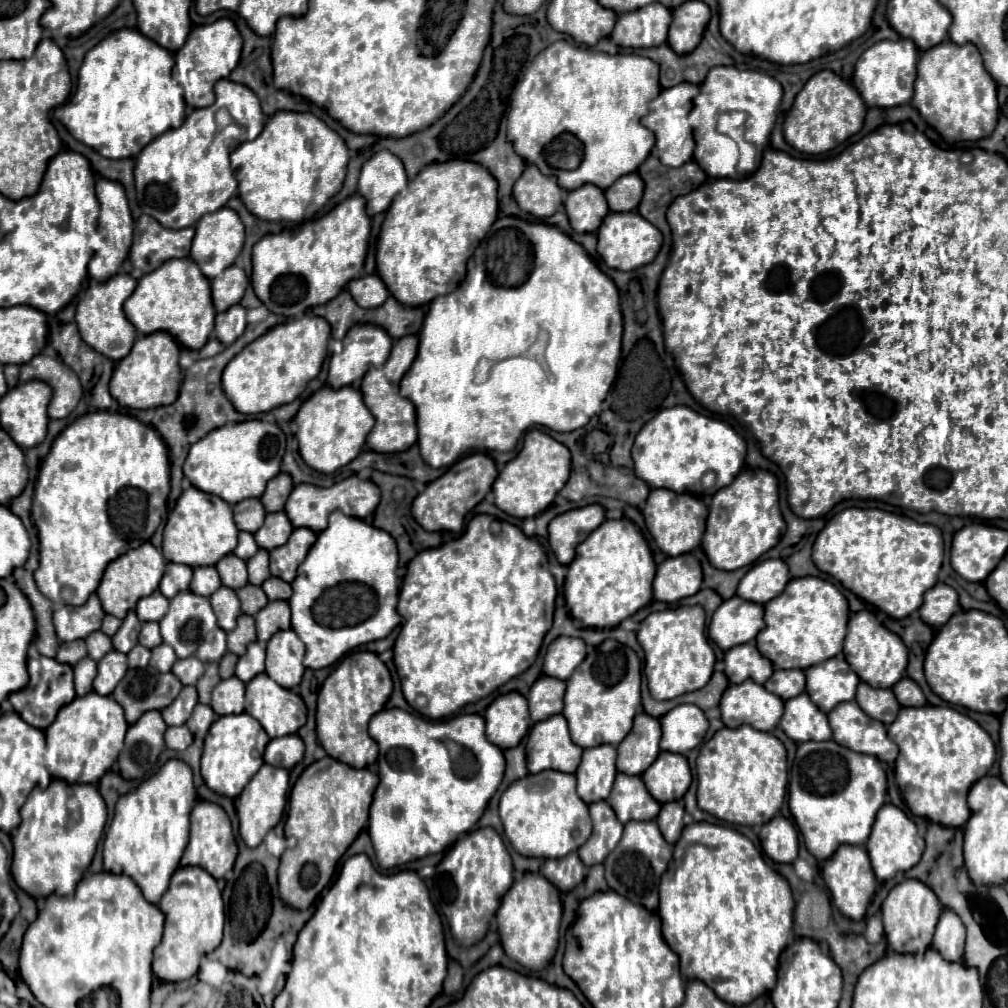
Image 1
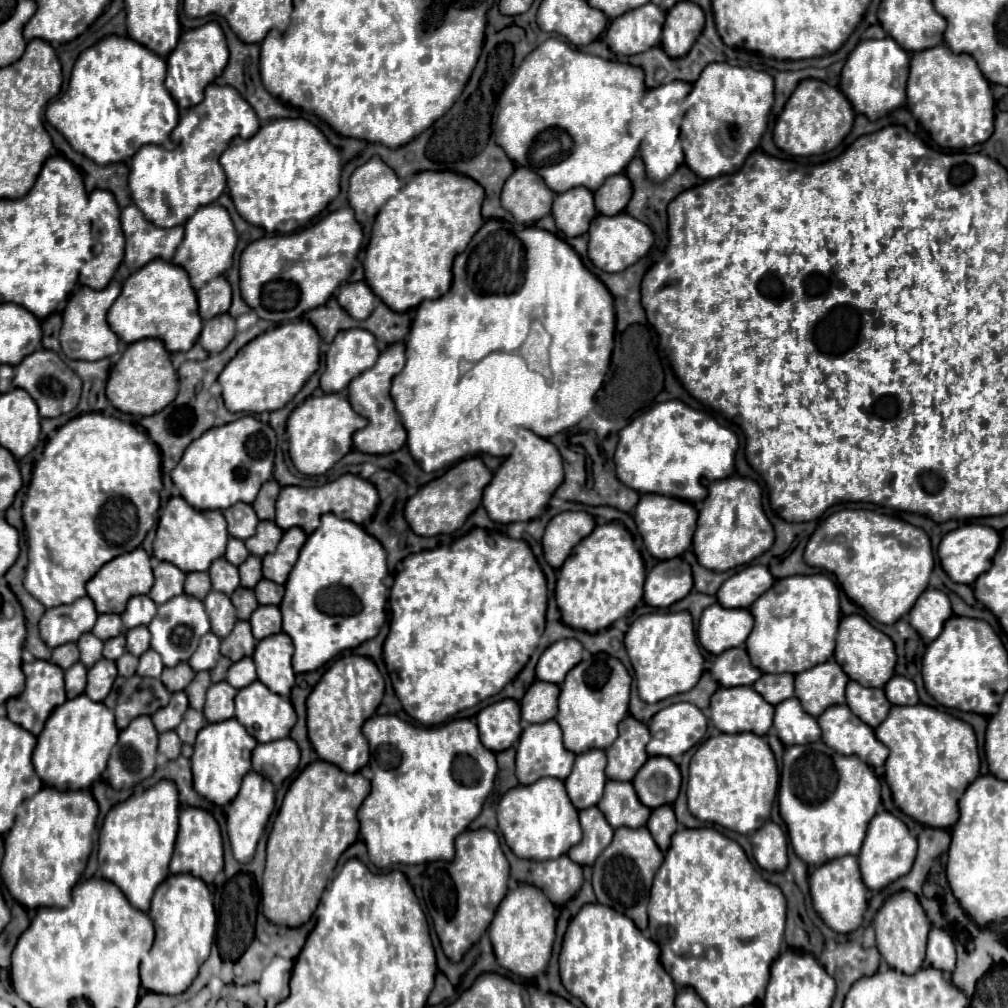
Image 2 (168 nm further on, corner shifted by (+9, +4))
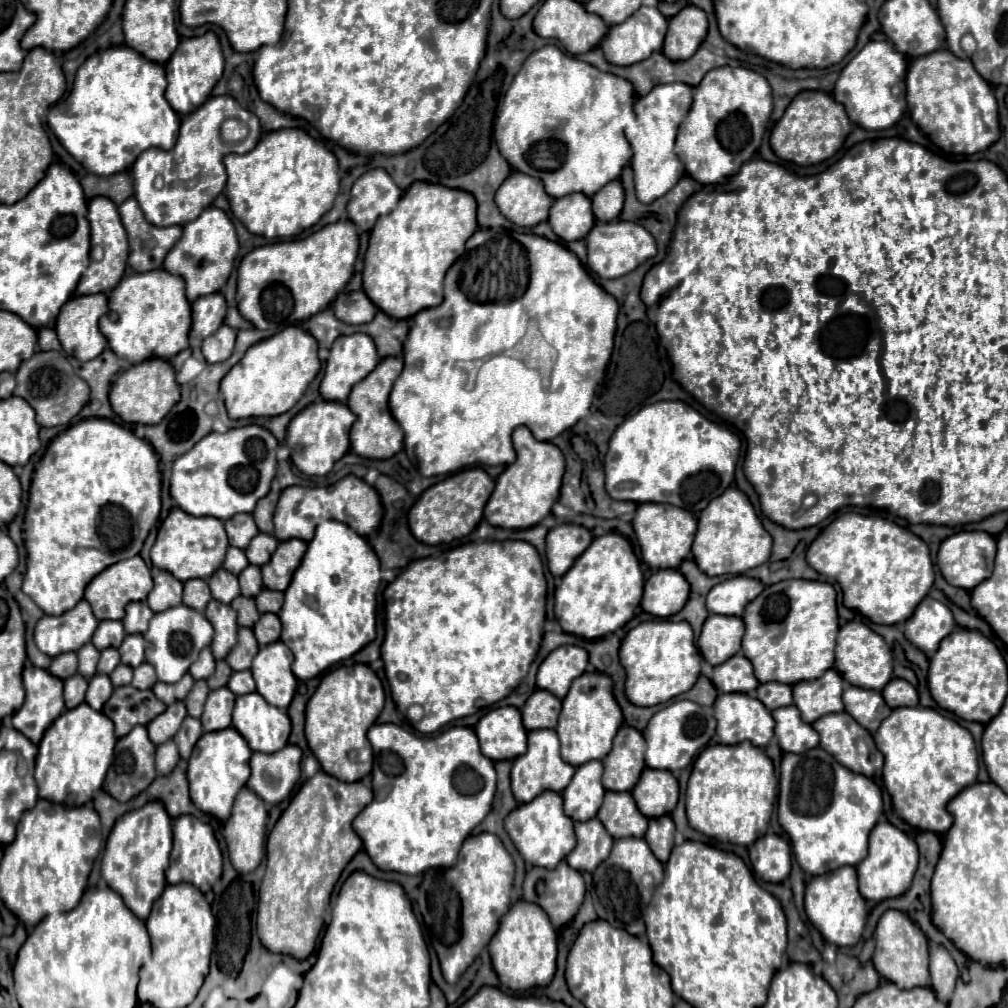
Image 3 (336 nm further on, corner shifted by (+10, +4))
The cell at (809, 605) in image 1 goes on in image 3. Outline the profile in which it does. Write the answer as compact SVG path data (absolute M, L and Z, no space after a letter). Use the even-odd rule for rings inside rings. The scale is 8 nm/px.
M785 580L763 588L763 592L749 602L743 614L745 636L741 650L753 664L759 682L797 684L803 680L817 680L825 670L833 668L835 638L839 632L837 592L827 582L813 580Z

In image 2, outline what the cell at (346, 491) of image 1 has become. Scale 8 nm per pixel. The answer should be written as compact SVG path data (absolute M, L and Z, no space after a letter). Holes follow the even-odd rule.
M344 474L334 482L328 482L324 486L314 486L314 488L300 488L300 486L284 486L282 494L278 496L276 502L276 520L282 530L288 528L304 528L306 534L312 534L320 526L320 516L326 512L336 514L338 518L352 520L356 524L364 524L366 520L372 518L374 510L378 504L378 492L374 490L374 484L354 476L354 474Z

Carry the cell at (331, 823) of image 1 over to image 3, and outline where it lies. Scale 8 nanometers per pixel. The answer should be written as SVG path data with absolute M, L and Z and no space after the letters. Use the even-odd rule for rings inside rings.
M323 770L307 780L293 796L287 810L267 838L267 870L259 890L257 936L267 952L305 960L325 922L331 892L349 864L363 848L353 834L353 818L373 800L373 792L361 782L341 782Z

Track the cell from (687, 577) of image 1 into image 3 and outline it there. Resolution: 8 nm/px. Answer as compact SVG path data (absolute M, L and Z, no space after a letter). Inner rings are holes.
M657 570L647 582L641 608L657 618L677 614L689 598L689 584L679 570Z

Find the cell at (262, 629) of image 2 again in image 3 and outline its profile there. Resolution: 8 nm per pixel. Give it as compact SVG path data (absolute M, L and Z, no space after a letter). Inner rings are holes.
M263 614L257 622L257 626L253 626L255 638L259 642L259 646L267 646L271 642L279 640L281 634L281 620L277 614Z

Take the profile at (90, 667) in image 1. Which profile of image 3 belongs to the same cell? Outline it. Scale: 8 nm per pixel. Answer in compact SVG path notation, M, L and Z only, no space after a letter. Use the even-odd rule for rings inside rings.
M75 674L73 678L65 680L65 708L75 708L83 704L87 692L87 680Z

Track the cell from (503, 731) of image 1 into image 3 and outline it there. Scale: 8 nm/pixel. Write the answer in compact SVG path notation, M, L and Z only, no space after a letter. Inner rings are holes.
M513 706L495 708L485 714L475 726L481 752L489 760L515 760L525 754L527 730L521 722L521 712Z

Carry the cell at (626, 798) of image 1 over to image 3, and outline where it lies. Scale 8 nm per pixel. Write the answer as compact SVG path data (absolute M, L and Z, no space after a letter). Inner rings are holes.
M605 794L605 802L597 814L611 838L643 838L647 818L637 810L631 794Z

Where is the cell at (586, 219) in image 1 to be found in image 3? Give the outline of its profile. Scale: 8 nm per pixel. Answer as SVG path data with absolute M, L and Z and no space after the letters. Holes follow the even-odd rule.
M569 194L565 198L557 198L551 206L549 224L553 232L565 242L585 238L595 224L591 200L585 198L585 194Z

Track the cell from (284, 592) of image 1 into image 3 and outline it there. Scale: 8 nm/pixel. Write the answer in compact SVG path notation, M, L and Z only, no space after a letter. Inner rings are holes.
M263 588L261 594L255 598L255 602L257 602L257 610L261 614L265 614L265 612L279 614L279 610L283 606L283 592L275 592L275 590Z

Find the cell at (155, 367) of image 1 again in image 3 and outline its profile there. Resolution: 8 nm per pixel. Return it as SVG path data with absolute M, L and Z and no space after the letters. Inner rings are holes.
M151 358L137 366L131 366L111 386L109 400L113 412L131 424L159 424L167 412L179 402L179 384L175 380L175 370L167 360Z

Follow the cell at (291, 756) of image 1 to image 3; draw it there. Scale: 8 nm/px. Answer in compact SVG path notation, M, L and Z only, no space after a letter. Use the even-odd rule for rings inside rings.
M287 744L275 754L255 752L251 758L251 778L247 788L269 806L283 802L299 782L301 756L301 748L293 744Z

